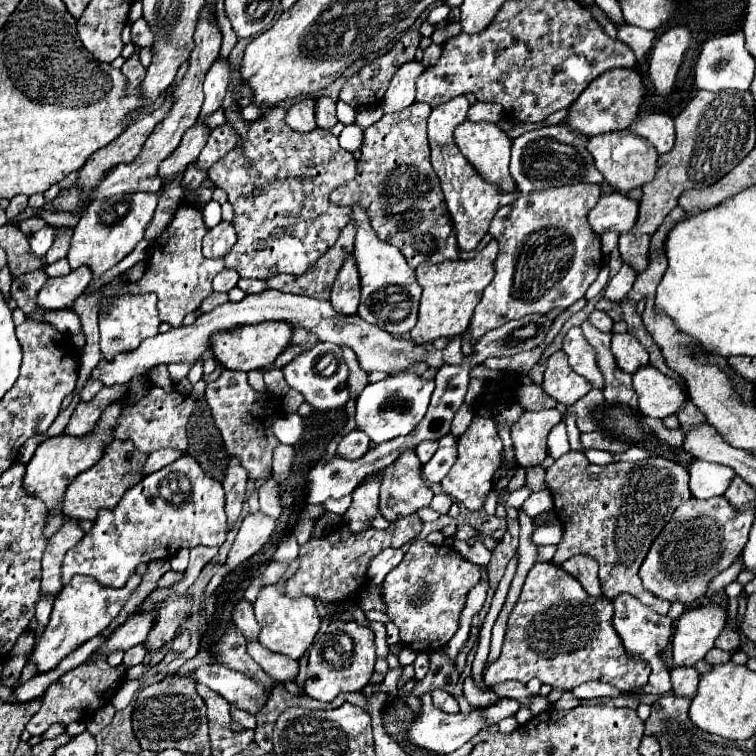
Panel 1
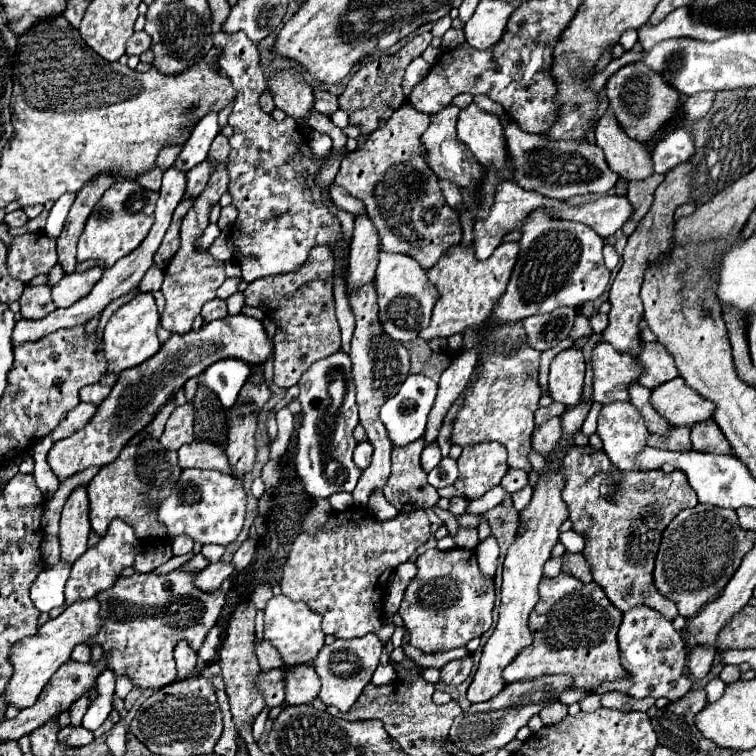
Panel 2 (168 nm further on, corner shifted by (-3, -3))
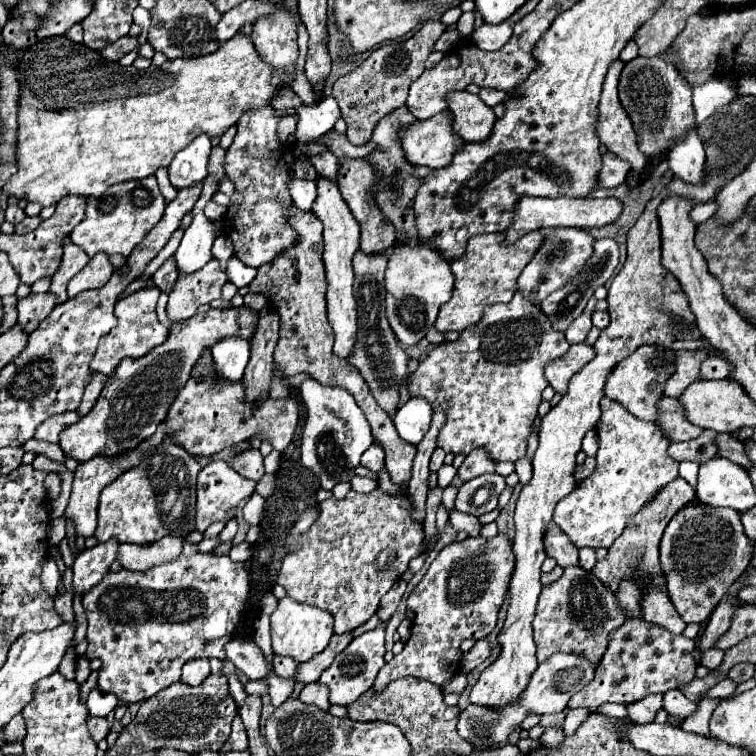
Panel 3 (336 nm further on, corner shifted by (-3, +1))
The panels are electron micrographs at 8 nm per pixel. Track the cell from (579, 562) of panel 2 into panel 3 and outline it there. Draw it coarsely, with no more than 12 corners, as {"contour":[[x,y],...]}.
{"contour":[[549,524],[545,552],[561,568],[579,566],[577,546]]}

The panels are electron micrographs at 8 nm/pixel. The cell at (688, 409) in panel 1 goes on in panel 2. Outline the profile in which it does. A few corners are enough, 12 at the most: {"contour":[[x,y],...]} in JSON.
{"contour":[[713,420],[691,428],[697,452],[733,454]]}

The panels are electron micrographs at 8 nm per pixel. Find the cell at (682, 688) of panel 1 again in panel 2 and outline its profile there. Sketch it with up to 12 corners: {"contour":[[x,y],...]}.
{"contour":[[691,648],[691,680],[703,680],[717,648]]}

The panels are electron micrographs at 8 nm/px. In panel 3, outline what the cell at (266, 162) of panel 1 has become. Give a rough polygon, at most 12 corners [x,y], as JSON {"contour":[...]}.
{"contour":[[271,106],[245,112],[227,150],[223,230],[261,268],[289,226],[295,144]]}

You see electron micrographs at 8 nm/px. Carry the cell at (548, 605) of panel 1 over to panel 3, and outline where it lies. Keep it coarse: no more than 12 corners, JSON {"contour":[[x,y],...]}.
{"contour":[[591,572],[543,586],[537,662],[557,652],[597,668],[625,612]]}

